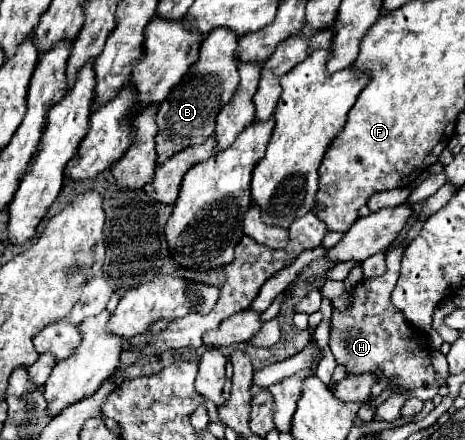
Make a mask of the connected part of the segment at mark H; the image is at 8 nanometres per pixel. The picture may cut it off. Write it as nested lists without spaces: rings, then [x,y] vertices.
[[[402,238],[396,248],[386,252],[386,272],[382,276],[362,280],[354,288],[352,310],[348,314],[336,314],[336,310],[334,310],[332,318],[330,318],[330,324],[332,324],[330,350],[338,364],[348,366],[348,370],[352,374],[374,372],[378,378],[380,376],[396,378],[398,380],[396,386],[402,386],[408,390],[408,394],[396,394],[396,396],[388,398],[386,408],[378,406],[376,416],[382,420],[400,418],[400,408],[404,404],[404,398],[416,396],[420,400],[432,400],[438,392],[438,384],[434,382],[434,368],[430,364],[432,346],[426,344],[426,336],[424,336],[424,342],[420,338],[410,336],[416,330],[406,322],[404,314],[400,314],[390,302],[390,292],[394,290],[396,280],[400,276],[400,258],[406,248],[402,244],[408,244],[408,238]]]

